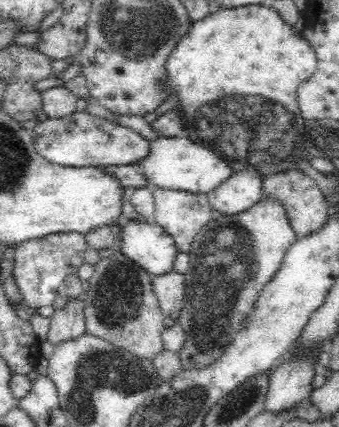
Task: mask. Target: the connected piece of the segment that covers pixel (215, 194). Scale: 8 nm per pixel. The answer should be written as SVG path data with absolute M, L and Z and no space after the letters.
M256 169L233 172L220 186L206 193L215 212L238 214L247 211L262 198L264 177Z

